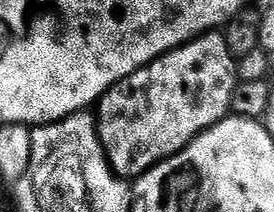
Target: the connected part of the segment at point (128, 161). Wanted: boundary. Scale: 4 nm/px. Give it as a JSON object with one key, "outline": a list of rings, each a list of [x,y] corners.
{"outline":[[[219,30],[196,36],[188,44],[182,44],[180,48],[158,56],[141,70],[129,74],[129,78],[110,88],[97,101],[99,112],[97,111],[95,125],[99,131],[103,153],[111,163],[112,172],[120,178],[138,178],[162,160],[176,156],[202,132],[227,119],[231,112],[236,83],[237,57],[229,50],[226,35]]]}

